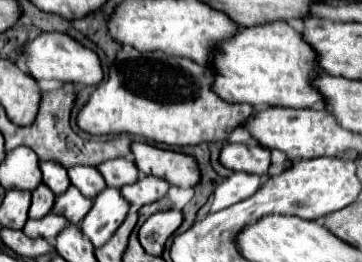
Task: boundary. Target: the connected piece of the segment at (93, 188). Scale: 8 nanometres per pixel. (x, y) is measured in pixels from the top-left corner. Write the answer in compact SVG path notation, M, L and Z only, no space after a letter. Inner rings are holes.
M70 167L68 175L72 185L78 187L88 199L94 199L102 191L102 187L106 187L104 177L96 167Z

